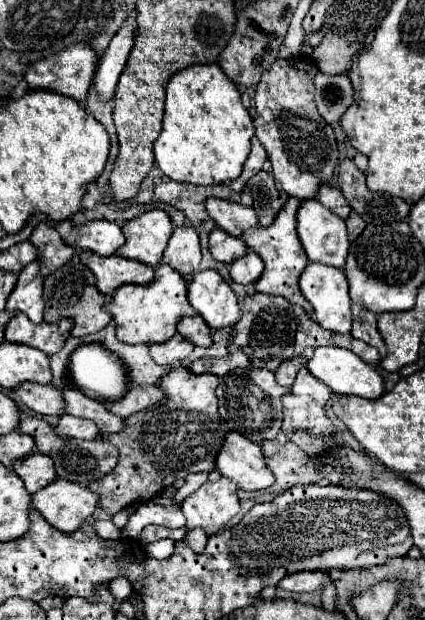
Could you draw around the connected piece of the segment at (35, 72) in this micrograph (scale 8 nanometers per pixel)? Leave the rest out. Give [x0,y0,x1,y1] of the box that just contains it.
[24,43,98,101]

